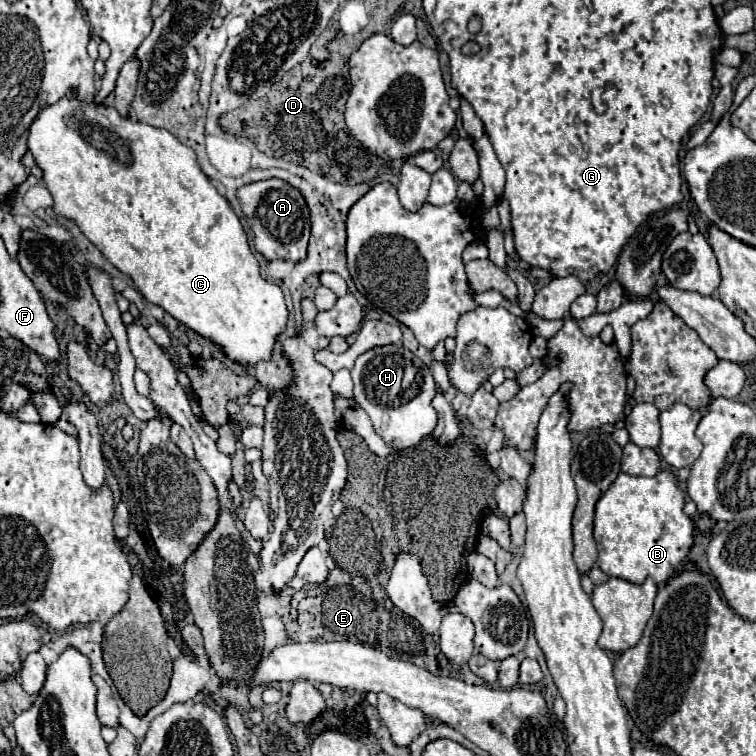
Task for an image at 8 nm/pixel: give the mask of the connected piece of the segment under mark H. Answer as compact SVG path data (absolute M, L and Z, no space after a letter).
M389 344L363 352L351 368L351 378L355 384L353 398L369 414L375 432L395 450L405 450L419 444L433 432L437 424L437 412L431 408L431 400L435 396L435 380L427 364L415 364L413 360L415 358L411 350L403 348L401 344Z

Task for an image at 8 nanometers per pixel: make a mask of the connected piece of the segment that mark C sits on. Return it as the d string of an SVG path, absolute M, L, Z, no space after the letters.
M63 98L57 104L43 108L39 112L39 116L35 118L35 122L31 124L27 146L33 152L37 166L43 170L43 182L45 182L47 190L51 192L51 196L55 200L55 204L53 204L55 214L73 220L81 228L81 232L101 250L101 254L115 268L119 268L123 274L127 274L133 280L135 288L145 296L147 302L161 306L175 320L179 320L181 324L185 324L193 332L201 334L203 338L211 340L213 344L221 346L223 354L229 360L233 360L233 362L237 362L237 364L241 364L245 368L253 368L257 362L271 358L275 340L287 326L289 310L285 306L285 294L275 282L269 282L269 280L261 278L259 262L257 262L257 258L253 256L253 252L249 248L247 234L245 234L245 230L243 230L243 226L239 222L239 216L229 206L227 198L221 196L215 190L215 186L207 180L207 176L203 174L203 170L197 164L195 152L189 146L181 144L171 132L167 132L163 128L153 128L153 126L143 124L143 122L133 122L131 118L121 118L119 112L115 112L115 108L105 108L105 106L95 108L95 104L83 104L77 98L71 98L71 100Z

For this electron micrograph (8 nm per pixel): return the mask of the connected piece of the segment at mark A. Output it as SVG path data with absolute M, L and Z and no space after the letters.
M269 178L253 184L245 184L237 190L237 198L241 202L241 210L249 220L253 230L255 248L267 260L291 260L299 262L307 254L307 240L309 240L309 210L305 198L297 188L287 184L279 178Z

